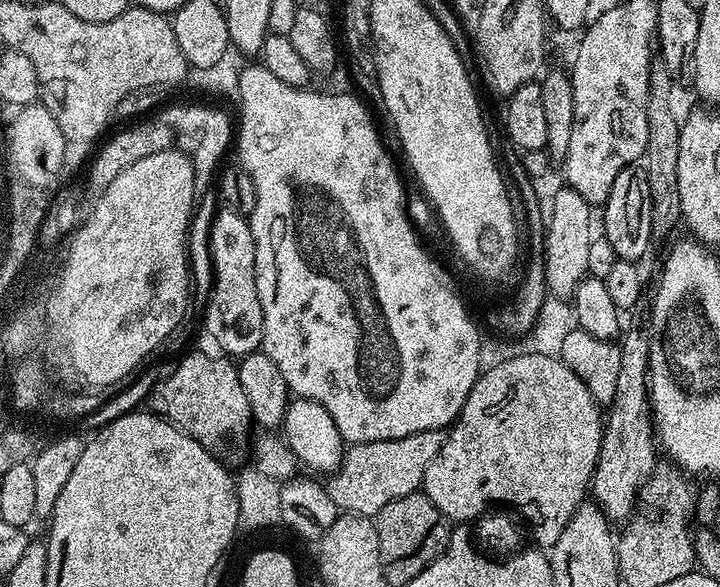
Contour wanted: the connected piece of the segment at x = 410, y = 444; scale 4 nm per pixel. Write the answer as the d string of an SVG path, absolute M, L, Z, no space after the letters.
M448 428L419 431L405 438L353 444L347 449L343 463L327 481L330 498L340 512L375 517L395 498L417 491L424 481L426 467L437 457L449 437Z

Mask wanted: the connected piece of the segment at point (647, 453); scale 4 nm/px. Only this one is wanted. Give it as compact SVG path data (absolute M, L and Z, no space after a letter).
M638 328L625 331L620 342L620 353L622 354L621 369L618 370L618 381L615 386L615 394L606 410L606 421L604 425L603 440L600 443L599 458L596 463L596 471L593 472L590 492L593 501L603 510L609 521L625 521L635 511L636 498L639 488L647 480L651 479L658 461L656 451L656 440L654 437L654 424L651 419L651 401L648 399L648 358L651 339Z

